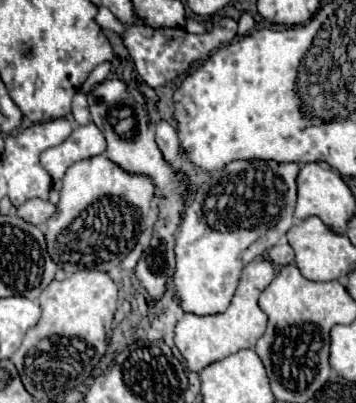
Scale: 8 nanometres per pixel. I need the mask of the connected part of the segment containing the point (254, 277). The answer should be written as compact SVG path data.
M267 260L251 262L243 268L235 296L223 314L213 314L213 316L183 314L183 318L177 322L177 328L175 328L175 346L179 348L191 372L199 374L205 366L213 362L225 360L227 356L239 350L255 348L255 342L263 336L267 328L267 314L259 310L257 298L271 284L273 278L275 278L275 268L271 262Z

